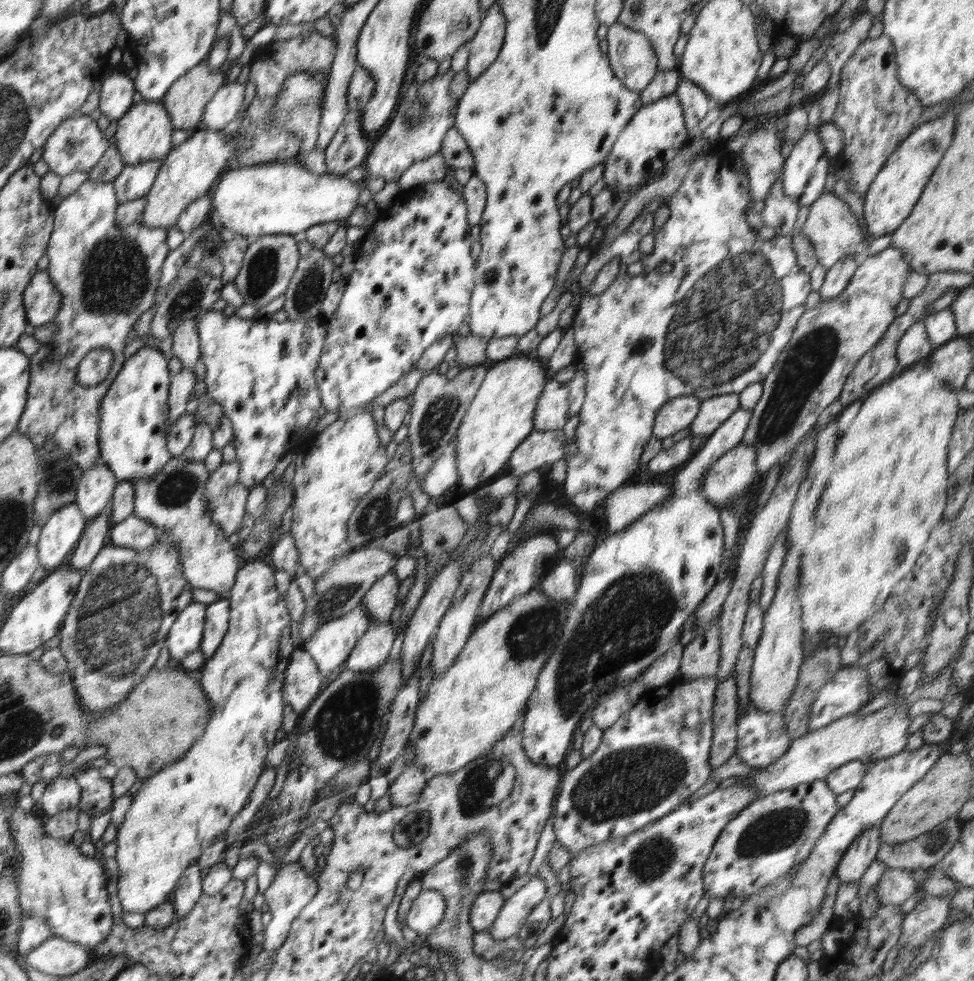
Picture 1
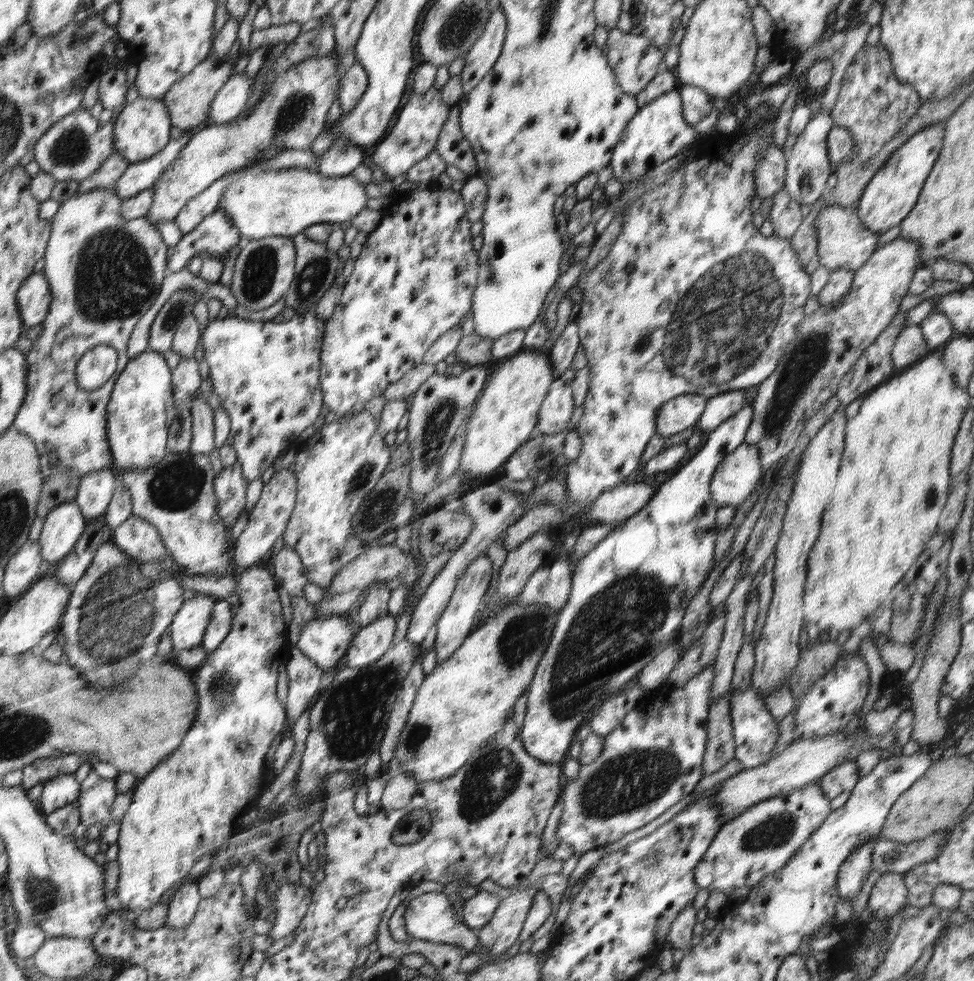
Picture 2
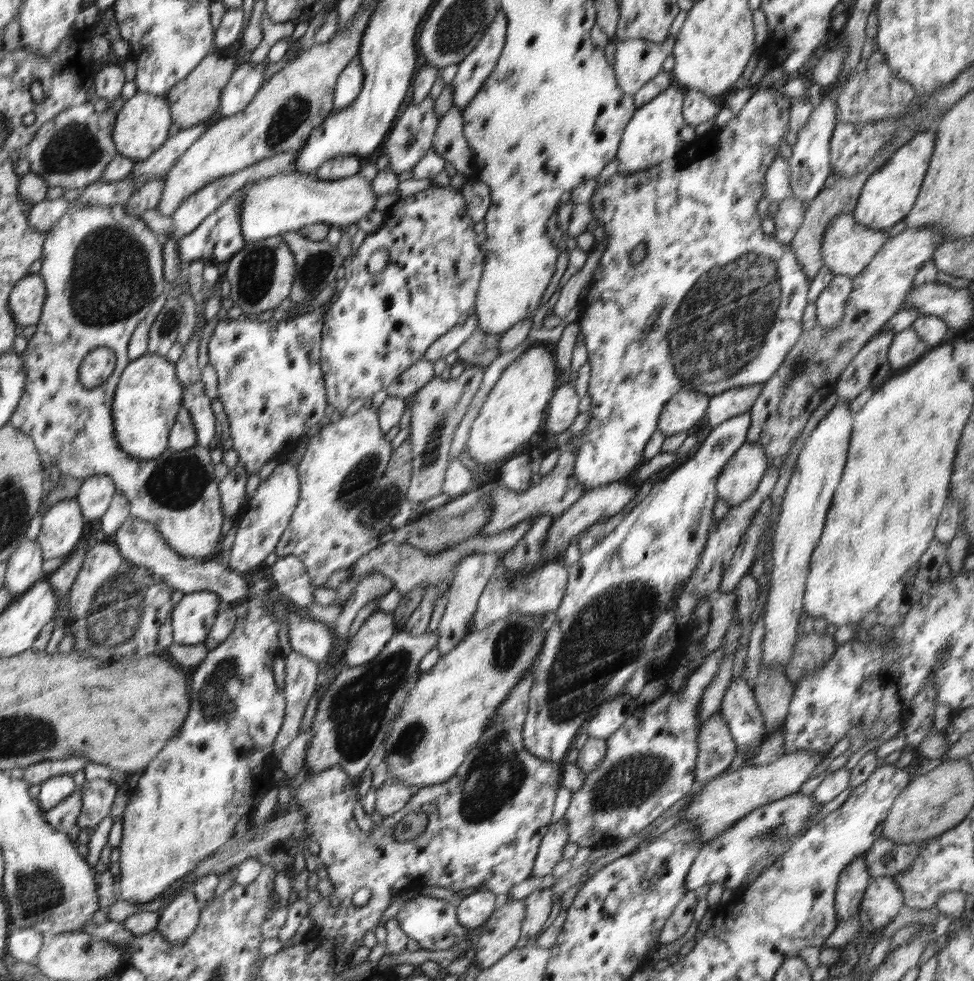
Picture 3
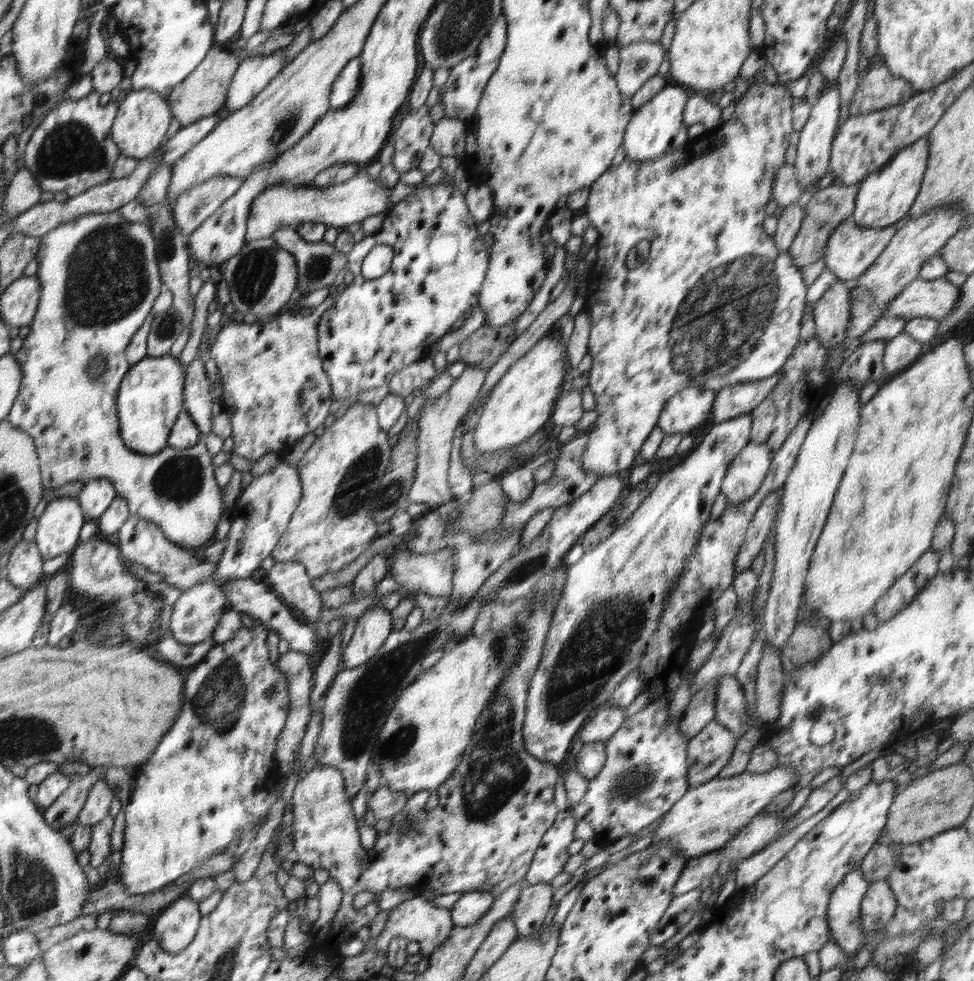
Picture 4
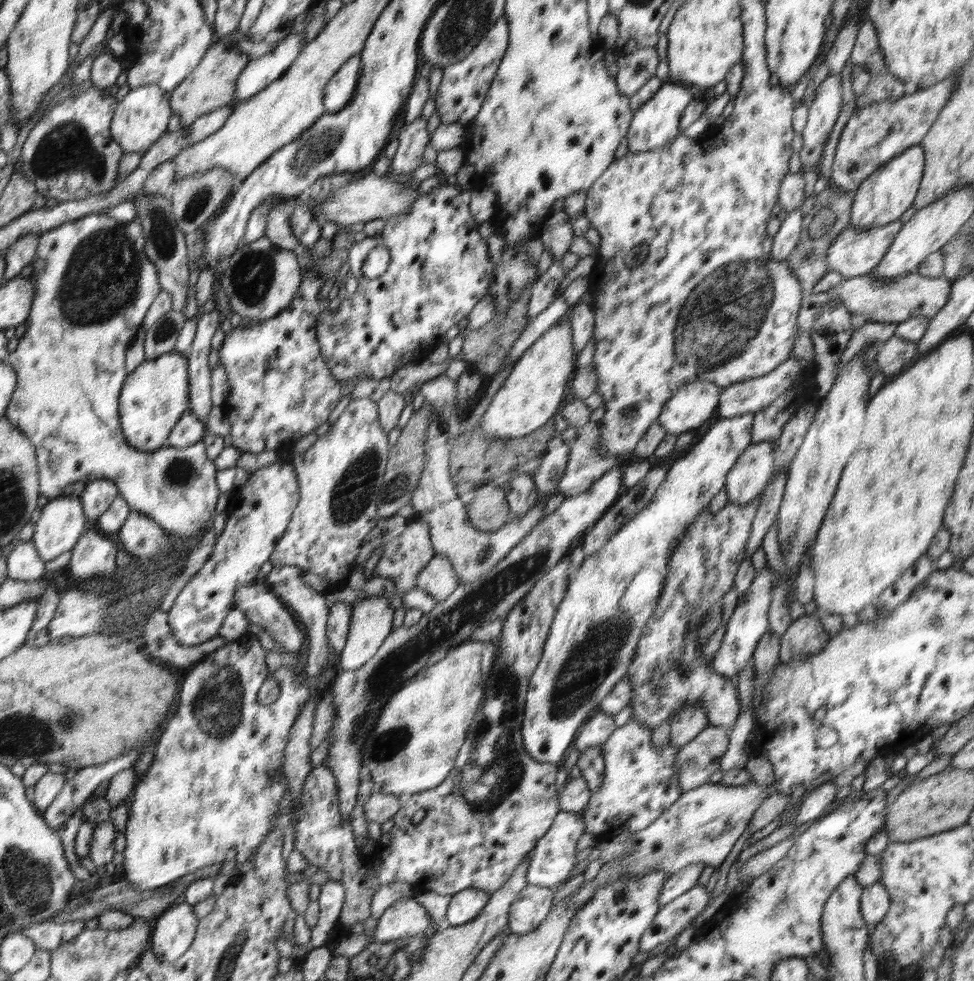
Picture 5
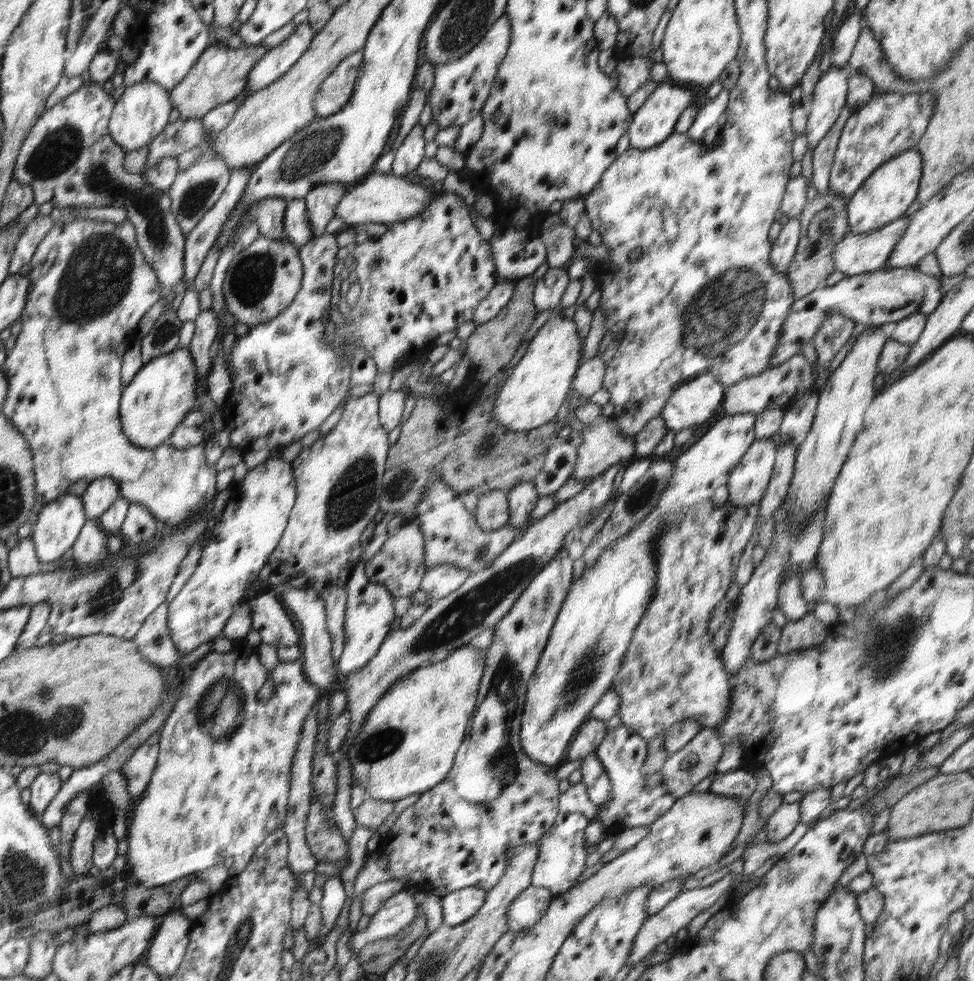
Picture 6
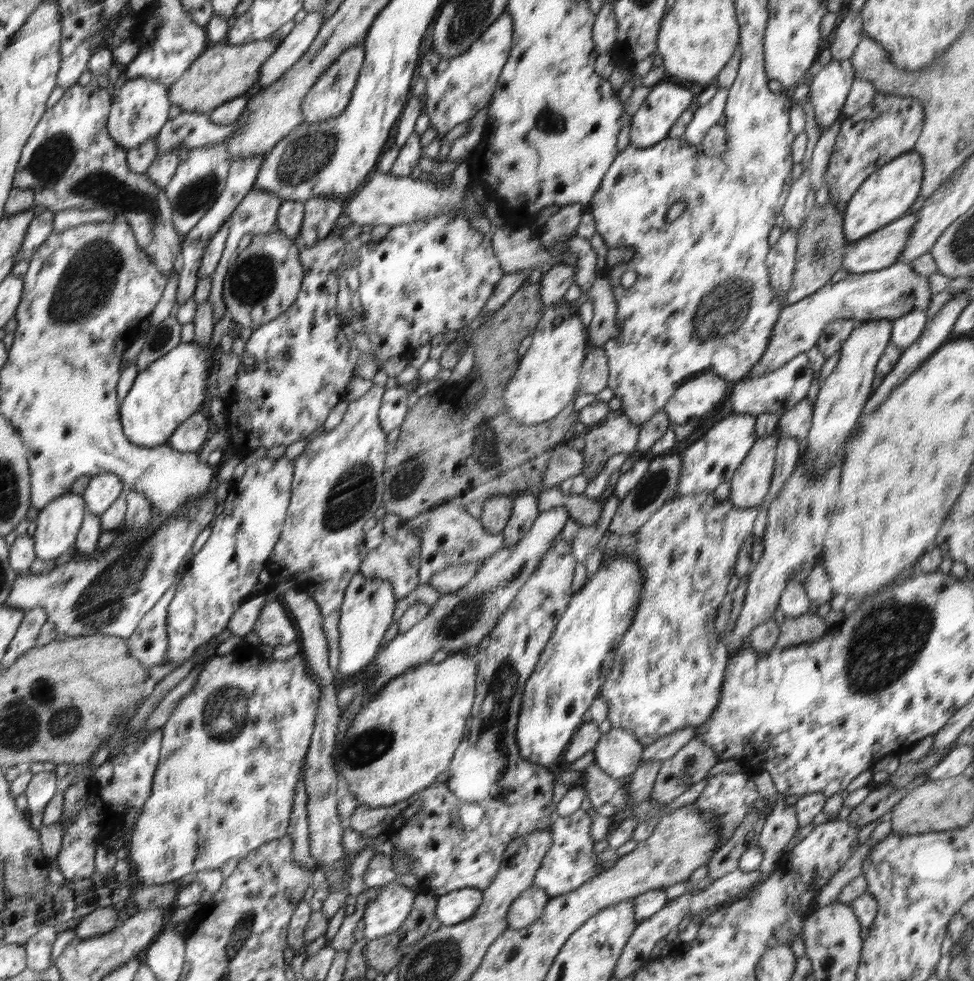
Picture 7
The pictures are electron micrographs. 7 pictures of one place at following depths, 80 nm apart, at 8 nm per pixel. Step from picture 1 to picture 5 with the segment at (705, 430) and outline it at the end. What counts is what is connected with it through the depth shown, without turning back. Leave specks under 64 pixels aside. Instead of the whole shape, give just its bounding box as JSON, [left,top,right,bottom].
[718,357,801,419]

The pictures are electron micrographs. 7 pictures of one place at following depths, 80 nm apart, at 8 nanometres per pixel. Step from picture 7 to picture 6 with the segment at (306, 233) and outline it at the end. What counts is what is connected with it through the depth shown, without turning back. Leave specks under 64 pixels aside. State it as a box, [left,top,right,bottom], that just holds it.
[304,182,347,239]

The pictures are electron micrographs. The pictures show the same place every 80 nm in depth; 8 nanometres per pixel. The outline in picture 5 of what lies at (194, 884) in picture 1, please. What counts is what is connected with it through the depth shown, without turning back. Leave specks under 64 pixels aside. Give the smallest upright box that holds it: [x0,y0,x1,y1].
[152,899,199,964]

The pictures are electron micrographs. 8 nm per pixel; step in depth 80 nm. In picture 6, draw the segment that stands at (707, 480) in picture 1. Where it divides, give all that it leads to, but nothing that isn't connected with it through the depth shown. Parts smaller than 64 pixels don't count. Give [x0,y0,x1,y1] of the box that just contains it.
[725,438,777,506]

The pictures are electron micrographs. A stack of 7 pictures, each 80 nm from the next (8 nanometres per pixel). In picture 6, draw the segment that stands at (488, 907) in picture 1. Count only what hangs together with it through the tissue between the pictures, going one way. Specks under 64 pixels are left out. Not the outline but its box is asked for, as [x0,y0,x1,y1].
[441,887,487,927]

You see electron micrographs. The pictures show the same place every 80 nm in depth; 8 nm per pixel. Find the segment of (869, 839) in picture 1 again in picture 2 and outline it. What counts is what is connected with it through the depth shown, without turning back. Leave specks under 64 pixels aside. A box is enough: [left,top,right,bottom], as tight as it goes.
[837,839,878,900]

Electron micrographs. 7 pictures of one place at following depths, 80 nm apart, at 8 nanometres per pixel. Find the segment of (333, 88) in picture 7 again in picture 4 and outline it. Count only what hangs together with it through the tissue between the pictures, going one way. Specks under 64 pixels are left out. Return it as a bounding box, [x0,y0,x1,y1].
[331,56,362,110]

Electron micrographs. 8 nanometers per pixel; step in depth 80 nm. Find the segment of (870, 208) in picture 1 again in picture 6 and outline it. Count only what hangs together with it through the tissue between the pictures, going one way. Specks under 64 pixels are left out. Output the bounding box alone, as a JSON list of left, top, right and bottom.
[847,147,922,234]

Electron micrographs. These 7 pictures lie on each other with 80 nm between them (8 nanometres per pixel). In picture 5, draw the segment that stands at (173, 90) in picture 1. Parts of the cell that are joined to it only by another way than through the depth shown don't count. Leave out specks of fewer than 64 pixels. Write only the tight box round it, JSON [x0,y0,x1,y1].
[169,41,250,127]

